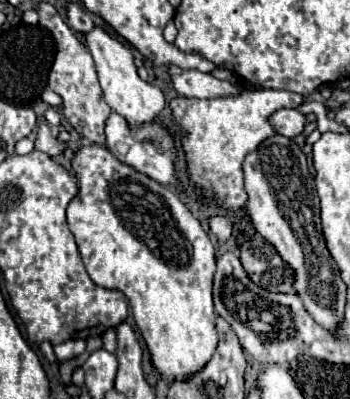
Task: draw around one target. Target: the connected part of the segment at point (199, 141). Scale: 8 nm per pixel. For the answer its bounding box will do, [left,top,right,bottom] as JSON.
[171,88,307,212]

